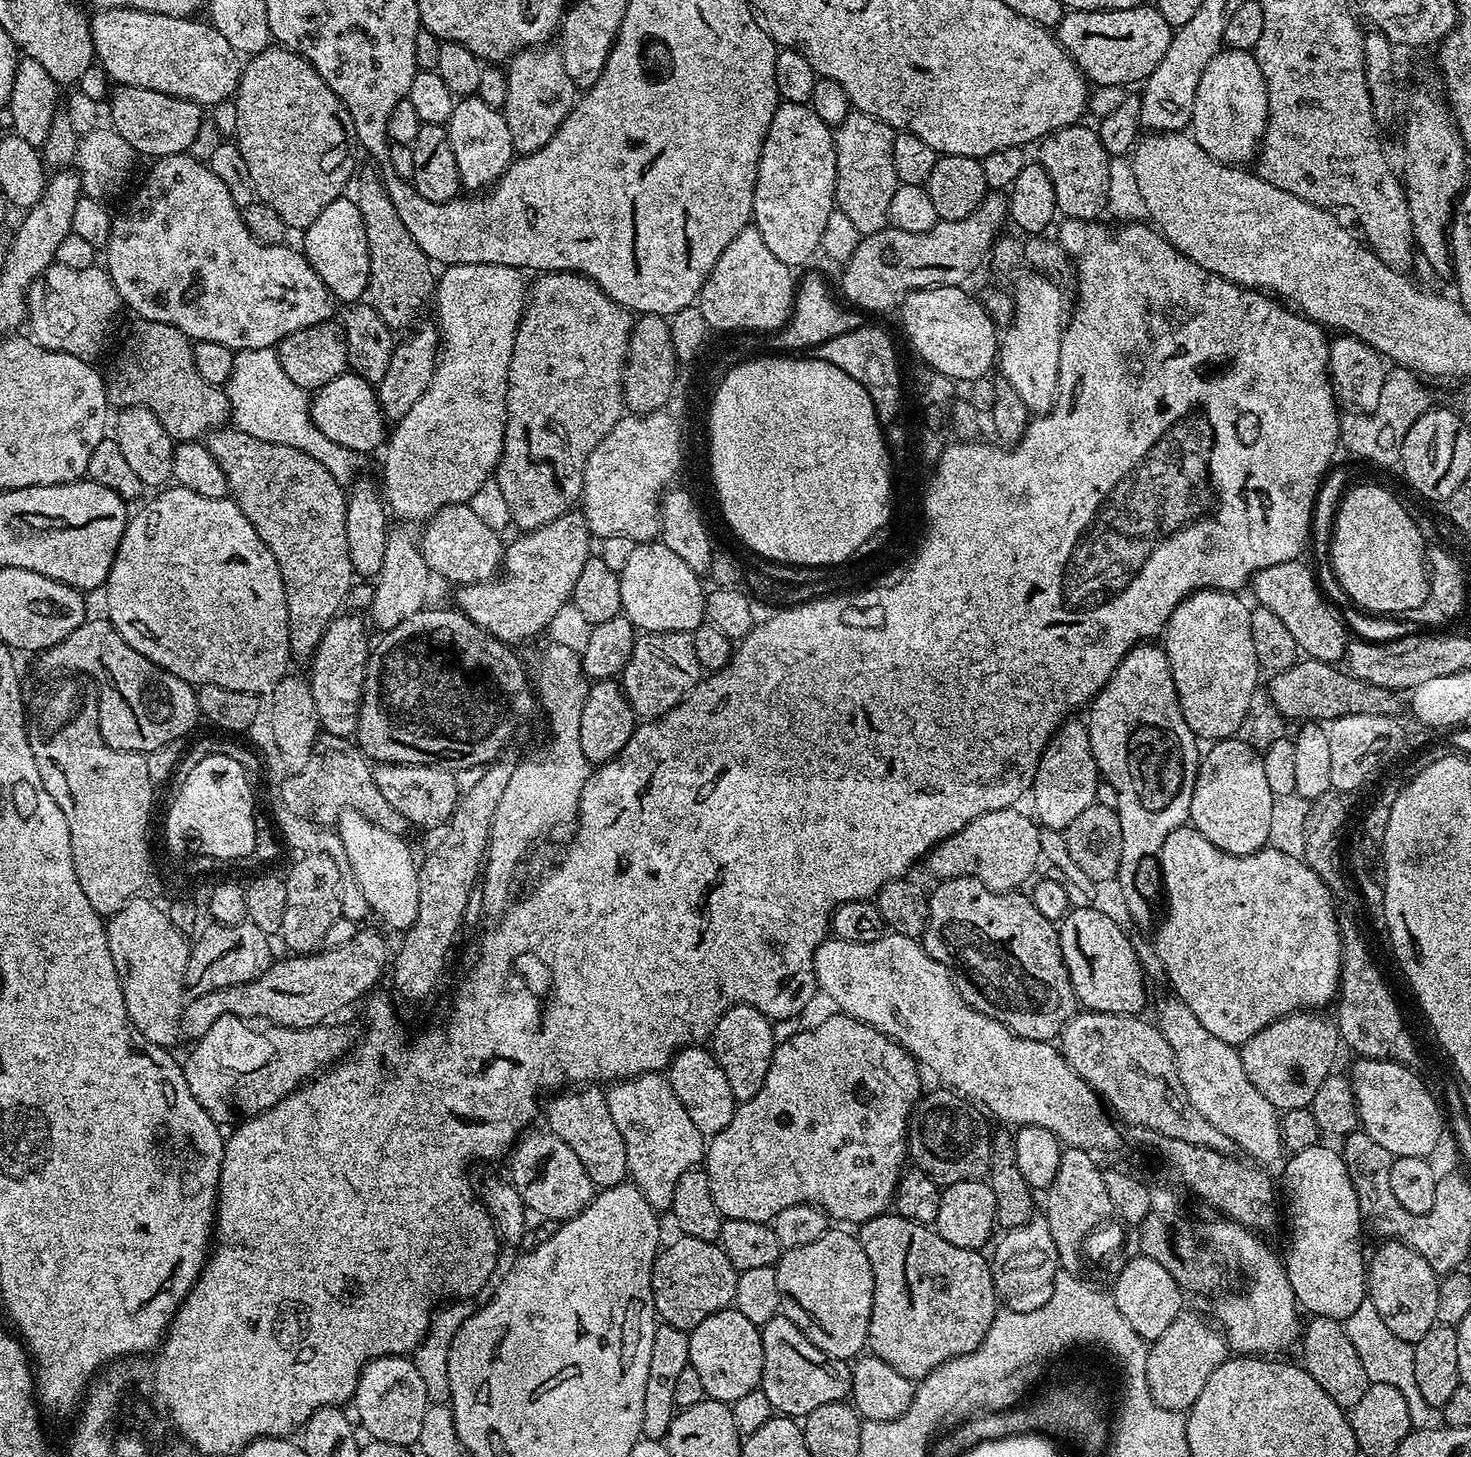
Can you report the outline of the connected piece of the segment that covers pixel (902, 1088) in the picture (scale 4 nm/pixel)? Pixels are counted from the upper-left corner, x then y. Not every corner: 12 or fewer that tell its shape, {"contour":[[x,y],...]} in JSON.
{"contour":[[852,1016],[777,1043],[706,1144],[721,1217],[893,1207],[921,1065]]}

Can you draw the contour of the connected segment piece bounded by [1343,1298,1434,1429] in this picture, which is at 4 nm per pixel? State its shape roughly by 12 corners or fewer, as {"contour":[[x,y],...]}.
{"contour":[[1367,1298],[1343,1321],[1374,1384],[1402,1390],[1413,1429],[1434,1410],[1414,1382],[1414,1350]]}

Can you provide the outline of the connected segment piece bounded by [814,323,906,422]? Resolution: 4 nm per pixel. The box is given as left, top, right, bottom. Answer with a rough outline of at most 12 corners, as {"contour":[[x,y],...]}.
{"contour":[[867,324],[814,349],[866,386],[876,417],[904,404],[896,344]]}

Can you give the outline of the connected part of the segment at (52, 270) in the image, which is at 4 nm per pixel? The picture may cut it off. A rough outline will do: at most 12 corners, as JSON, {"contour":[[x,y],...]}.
{"contour":[[53,263],[28,288],[31,339],[94,362],[124,303],[105,267]]}

